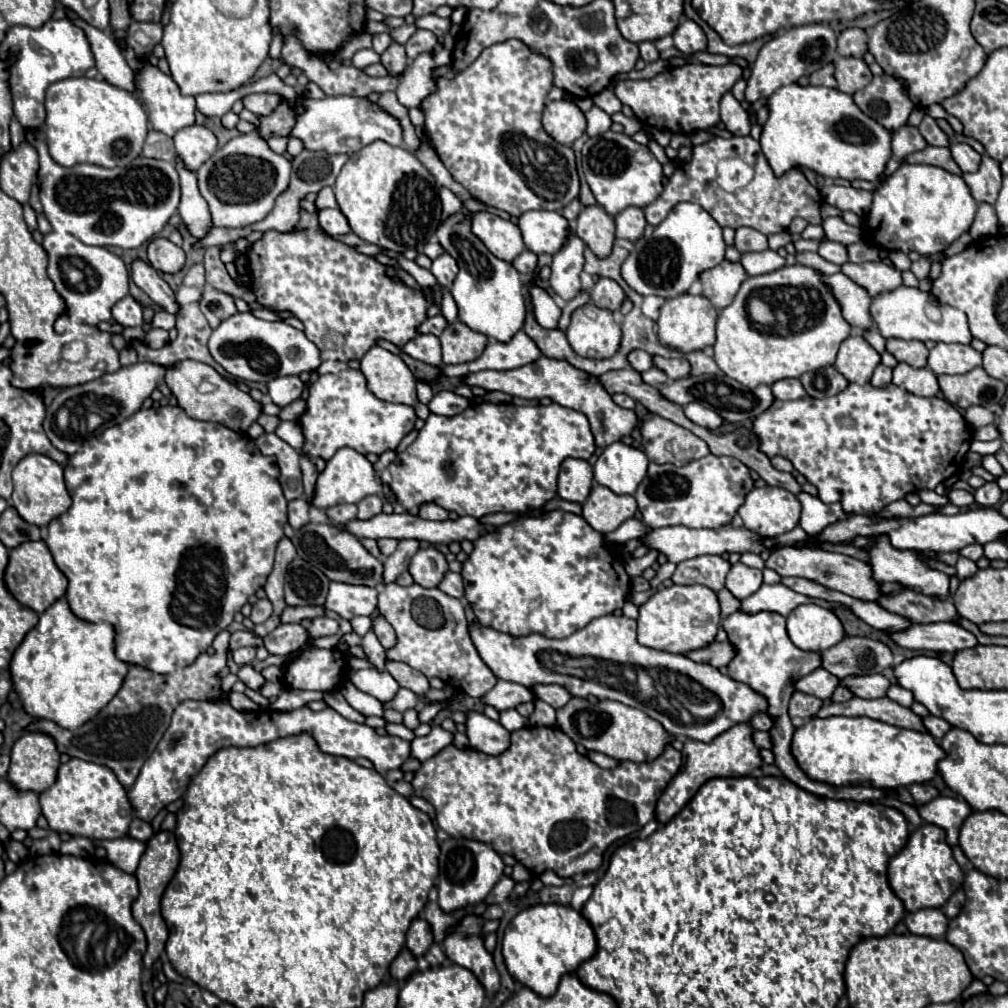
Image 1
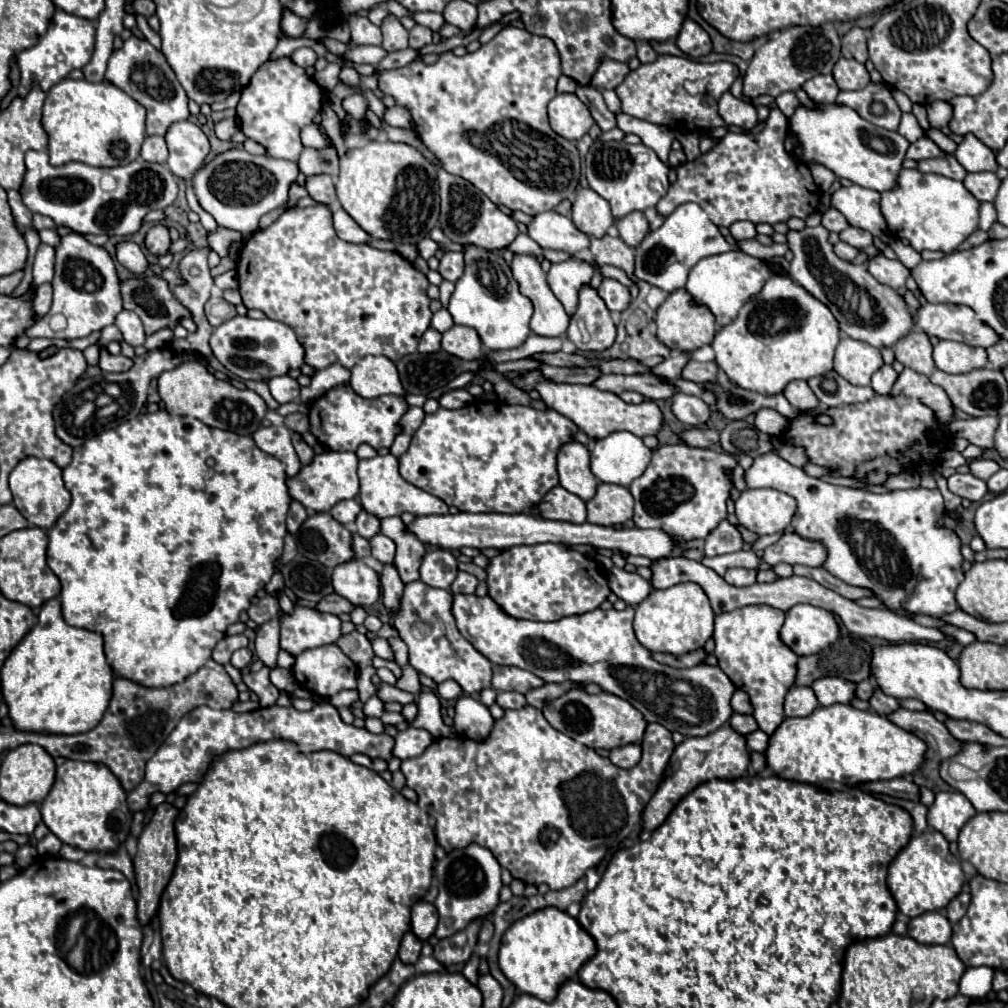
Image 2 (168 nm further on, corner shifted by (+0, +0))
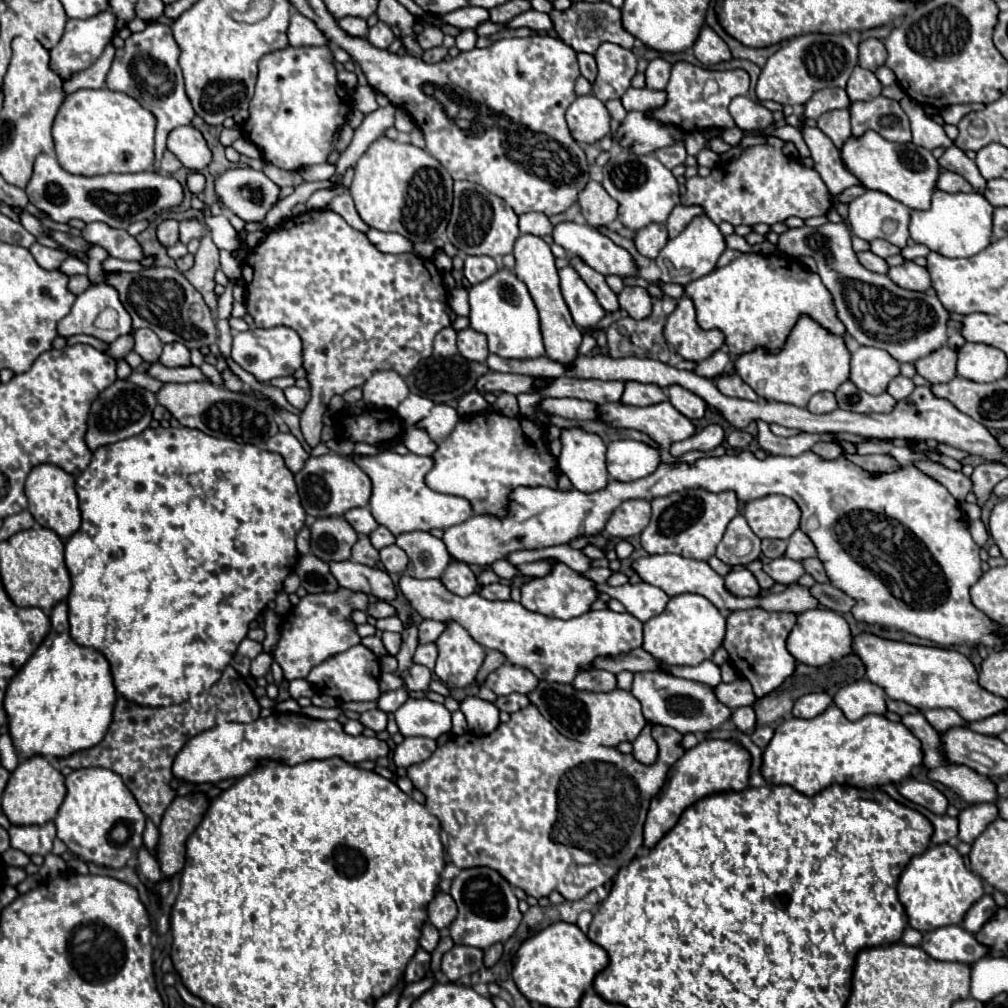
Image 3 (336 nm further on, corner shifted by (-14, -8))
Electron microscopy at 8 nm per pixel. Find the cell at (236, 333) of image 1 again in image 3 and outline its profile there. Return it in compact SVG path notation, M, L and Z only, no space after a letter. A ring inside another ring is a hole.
M277 326L269 330L255 328L247 332L237 332L233 336L231 358L241 368L251 372L259 382L269 382L271 378L277 378L277 376L291 376L297 368L301 368L301 340L295 330L285 326Z

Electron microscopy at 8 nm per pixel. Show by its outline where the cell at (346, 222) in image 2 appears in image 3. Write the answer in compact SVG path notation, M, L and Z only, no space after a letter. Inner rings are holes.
M369 230L367 238L381 250L381 252L391 252L391 254L401 254L401 252L413 252L413 244L403 238L401 234L385 234L381 230Z

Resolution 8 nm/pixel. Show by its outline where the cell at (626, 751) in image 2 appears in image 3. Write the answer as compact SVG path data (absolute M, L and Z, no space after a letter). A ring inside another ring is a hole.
M647 722L639 738L635 738L633 742L633 756L643 764L653 764L657 758L657 746L655 746L655 740L651 738L651 726L653 724Z

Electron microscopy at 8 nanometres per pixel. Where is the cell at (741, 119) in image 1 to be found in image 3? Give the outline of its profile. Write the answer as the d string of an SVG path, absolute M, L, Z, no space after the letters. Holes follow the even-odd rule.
M735 96L729 104L729 112L741 130L755 130L773 124L773 114L747 96Z

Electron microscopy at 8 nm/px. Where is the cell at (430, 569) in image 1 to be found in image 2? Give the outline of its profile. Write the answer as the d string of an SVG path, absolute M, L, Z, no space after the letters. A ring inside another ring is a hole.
M429 550L421 560L421 582L431 588L449 588L457 576L457 560L449 550Z

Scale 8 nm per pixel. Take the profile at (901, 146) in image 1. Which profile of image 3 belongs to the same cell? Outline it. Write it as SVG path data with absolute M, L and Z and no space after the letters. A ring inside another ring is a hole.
M955 144L945 150L945 154L939 160L939 166L945 168L945 170L951 170L951 172L961 174L973 186L973 190L979 192L979 194L983 194L983 190L987 188L987 180L979 174L977 164L973 160L969 160L965 156L965 152L961 148L957 148Z

